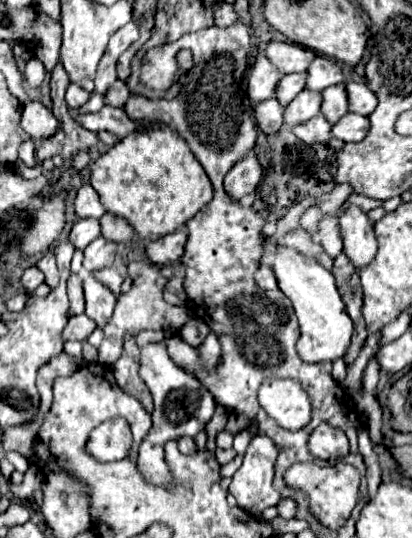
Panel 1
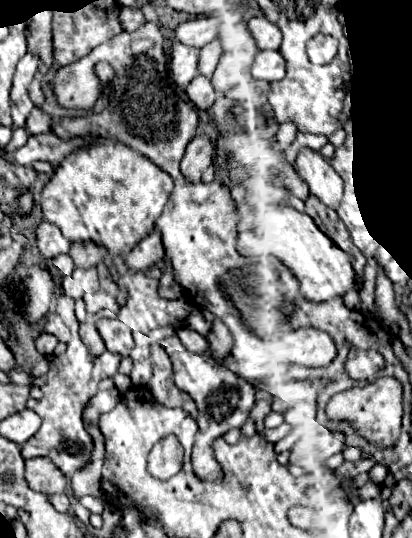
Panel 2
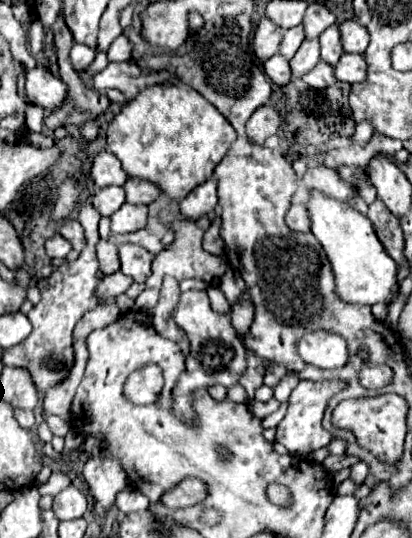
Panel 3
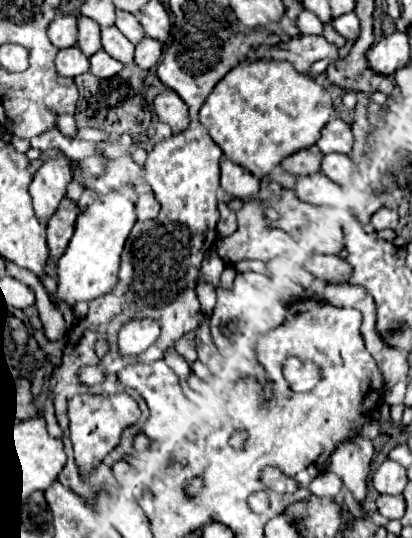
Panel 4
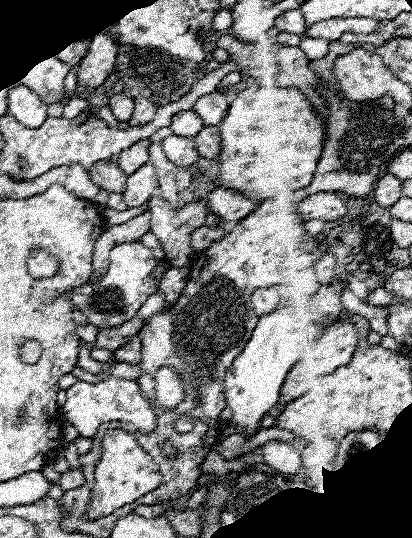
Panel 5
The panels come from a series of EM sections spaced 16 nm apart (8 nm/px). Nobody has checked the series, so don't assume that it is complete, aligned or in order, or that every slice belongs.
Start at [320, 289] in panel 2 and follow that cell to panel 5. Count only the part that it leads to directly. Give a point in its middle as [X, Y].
[253, 383]

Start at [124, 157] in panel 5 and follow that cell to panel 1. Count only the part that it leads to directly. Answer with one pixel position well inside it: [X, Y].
[75, 291]

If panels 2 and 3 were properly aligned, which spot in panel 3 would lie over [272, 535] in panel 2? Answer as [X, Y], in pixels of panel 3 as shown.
[244, 507]

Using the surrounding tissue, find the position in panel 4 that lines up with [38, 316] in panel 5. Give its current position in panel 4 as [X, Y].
[262, 411]

